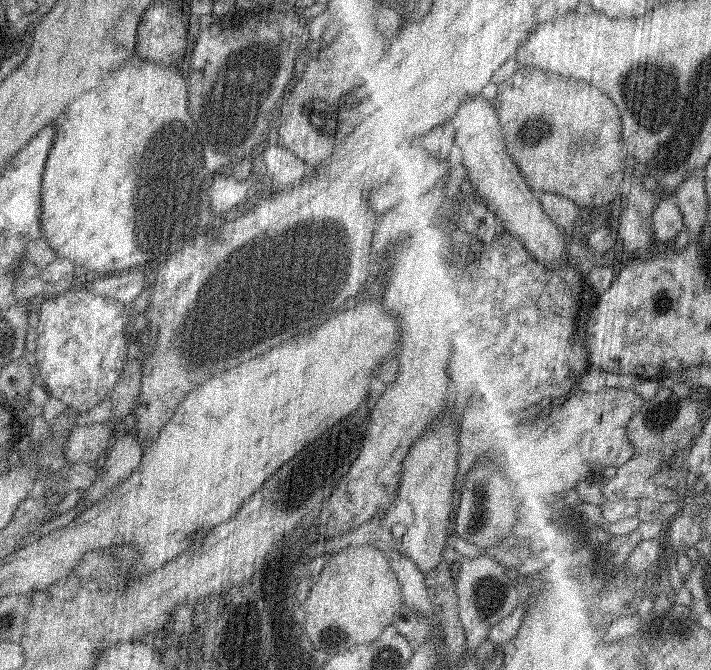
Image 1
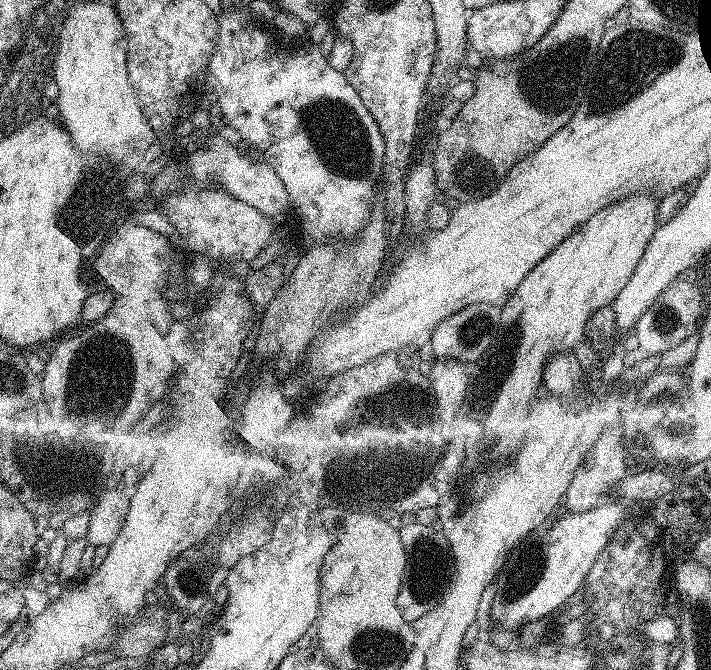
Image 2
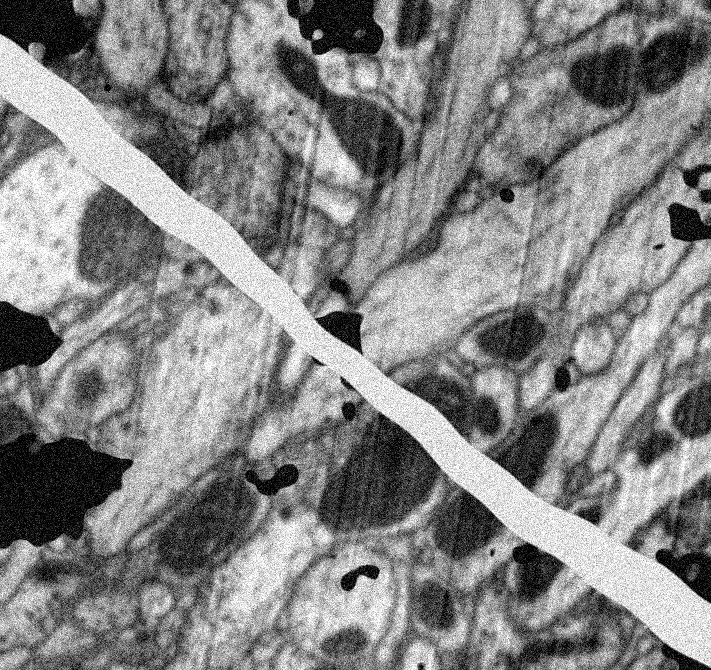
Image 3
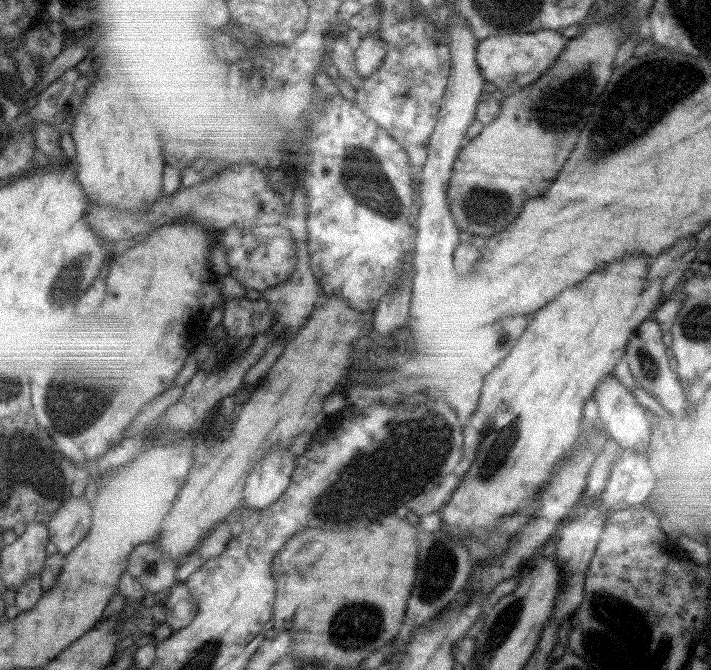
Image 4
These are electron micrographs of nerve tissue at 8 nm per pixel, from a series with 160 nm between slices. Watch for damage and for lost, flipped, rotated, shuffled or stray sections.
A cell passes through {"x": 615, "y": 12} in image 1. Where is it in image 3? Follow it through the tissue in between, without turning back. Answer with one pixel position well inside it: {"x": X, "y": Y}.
{"x": 561, "y": 14}

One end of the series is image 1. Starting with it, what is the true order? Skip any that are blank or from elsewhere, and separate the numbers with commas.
1, 3, 2, 4

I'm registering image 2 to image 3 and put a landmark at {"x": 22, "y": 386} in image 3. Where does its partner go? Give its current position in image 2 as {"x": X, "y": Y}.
{"x": 39, "y": 377}

